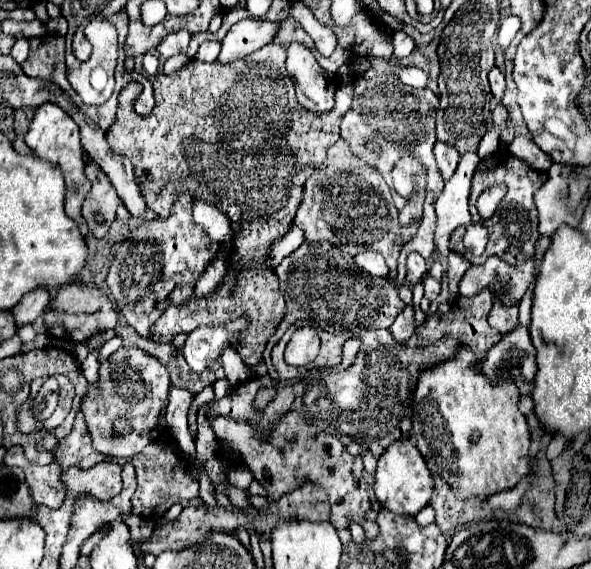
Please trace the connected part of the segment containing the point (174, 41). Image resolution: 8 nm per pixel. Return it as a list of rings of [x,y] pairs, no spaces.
[[[178,30],[178,32],[168,34],[168,36],[160,42],[160,46],[158,46],[156,50],[158,50],[158,54],[160,54],[162,58],[170,58],[170,56],[174,56],[174,54],[178,54],[178,52],[186,52],[188,42],[190,42],[190,32],[188,32],[188,30]]]

